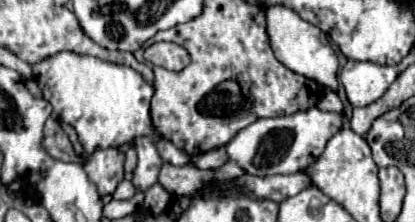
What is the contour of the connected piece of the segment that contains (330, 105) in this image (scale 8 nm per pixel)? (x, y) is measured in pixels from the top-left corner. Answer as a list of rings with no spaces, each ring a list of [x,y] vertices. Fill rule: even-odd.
[[[328,91],[328,93],[324,93],[324,97],[320,99],[320,103],[318,103],[318,109],[320,111],[332,111],[332,113],[344,113],[344,107],[342,107],[342,101],[340,101],[340,97],[336,95],[336,91]]]

